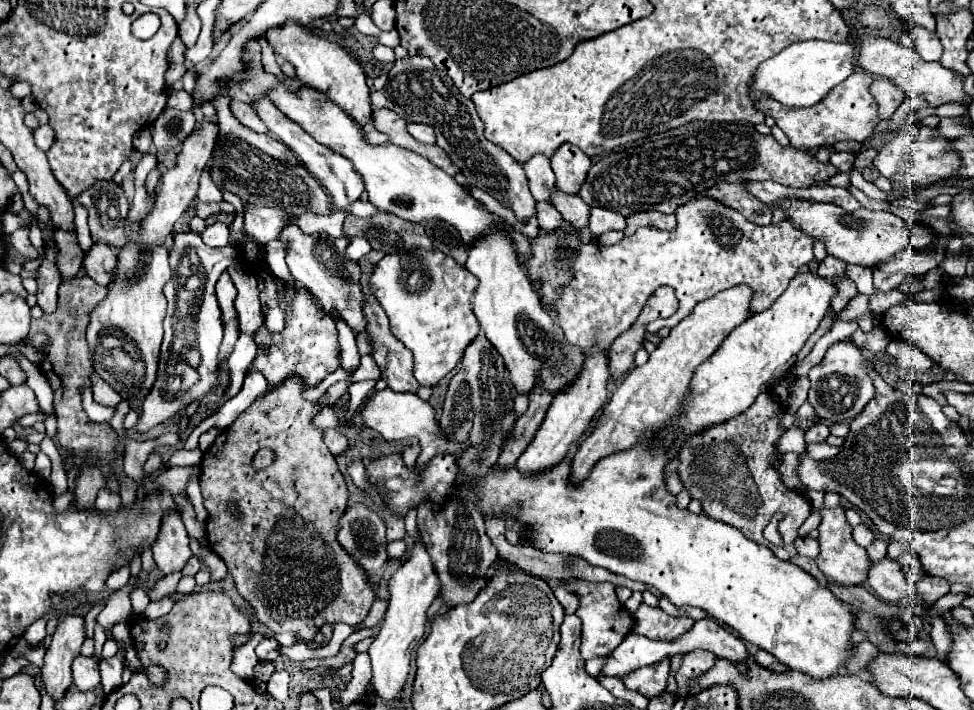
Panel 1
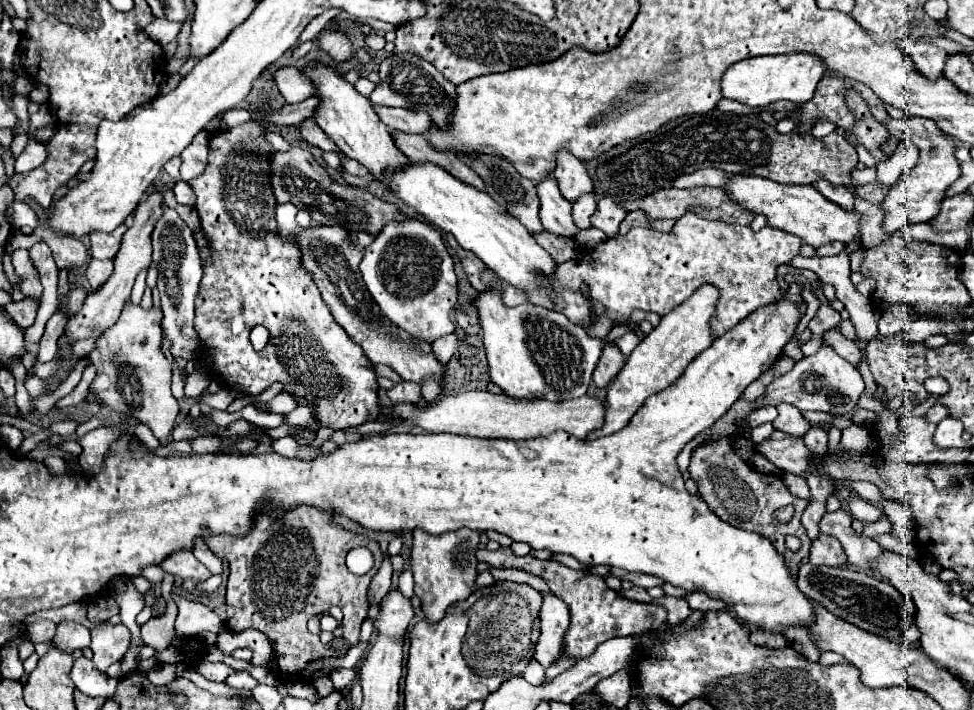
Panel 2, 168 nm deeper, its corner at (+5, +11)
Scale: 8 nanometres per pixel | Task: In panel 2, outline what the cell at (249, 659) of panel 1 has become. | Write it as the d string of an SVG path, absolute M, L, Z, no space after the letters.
M201 661L199 667L197 667L197 671L199 671L205 679L217 681L217 683L223 683L223 681L227 679L227 675L233 673L233 669L231 669L229 665L225 665L225 663L209 663L209 661Z

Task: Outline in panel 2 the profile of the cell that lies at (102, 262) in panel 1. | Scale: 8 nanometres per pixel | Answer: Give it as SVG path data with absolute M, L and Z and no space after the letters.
M91 261L87 265L87 279L91 283L93 289L97 289L99 285L103 285L103 281L107 281L107 277L113 271L113 261Z

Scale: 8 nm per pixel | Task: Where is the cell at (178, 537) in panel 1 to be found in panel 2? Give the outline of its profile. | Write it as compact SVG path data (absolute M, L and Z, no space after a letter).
M179 549L171 553L171 557L165 557L161 563L161 569L181 579L201 579L203 581L211 577L211 571L201 561L197 561L195 555L187 549Z

